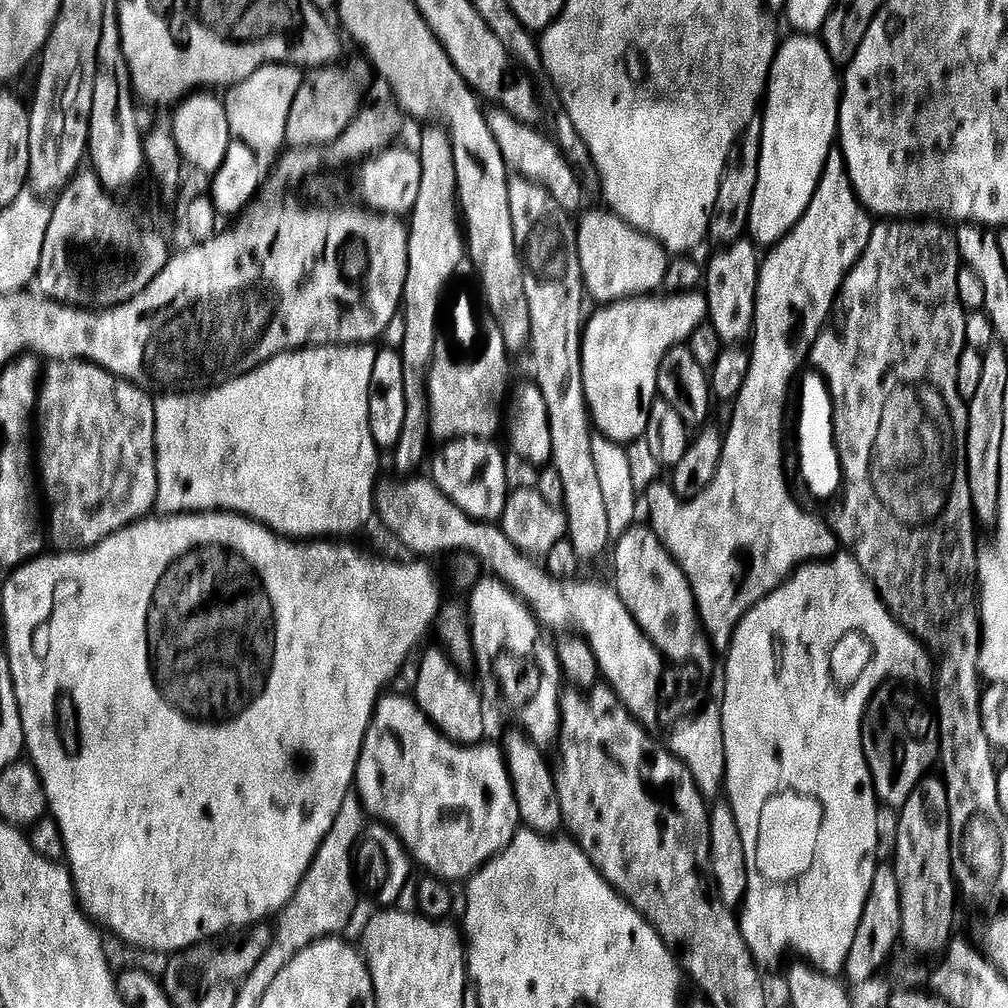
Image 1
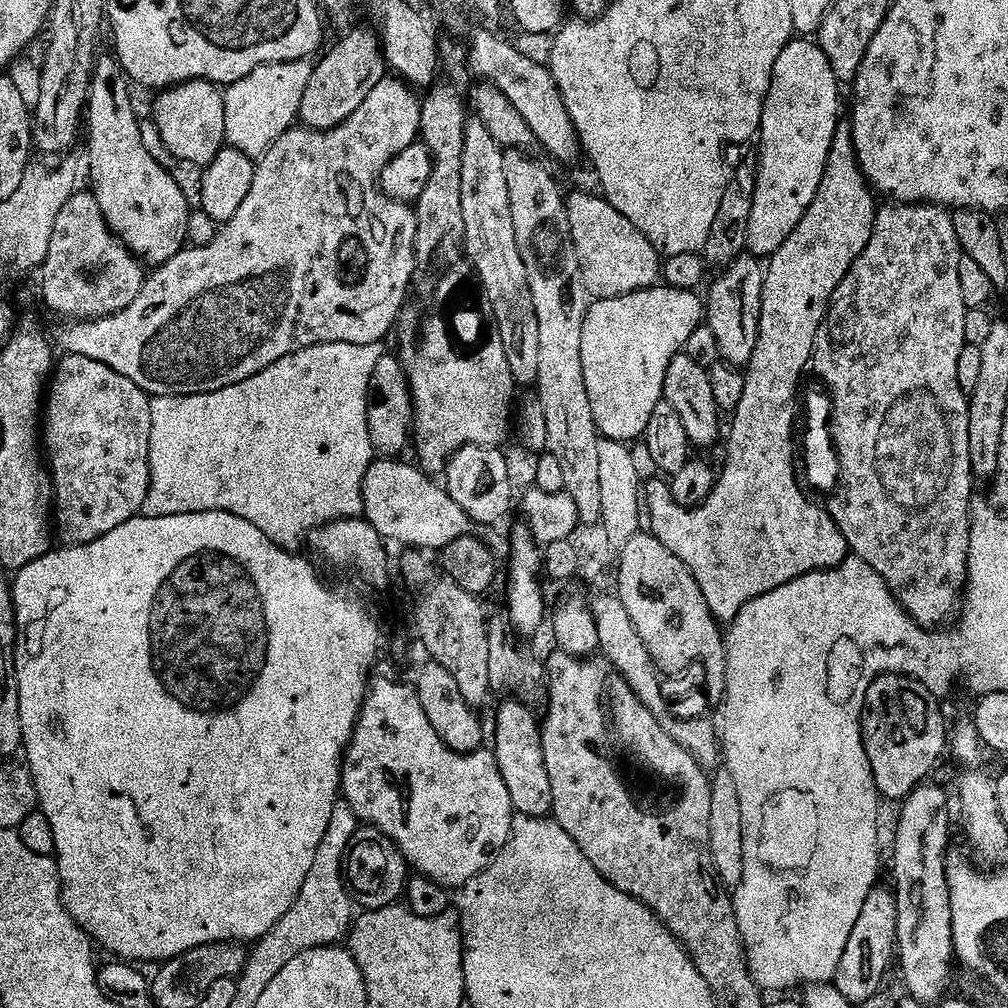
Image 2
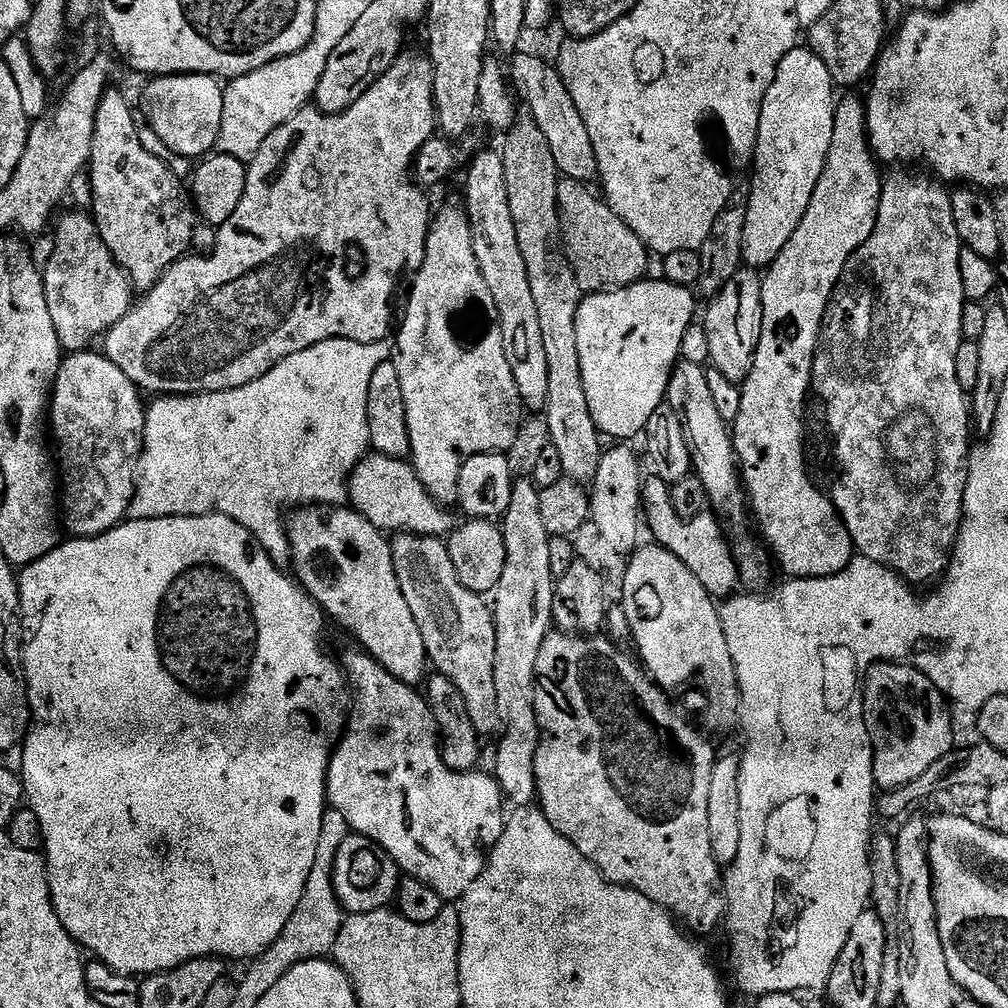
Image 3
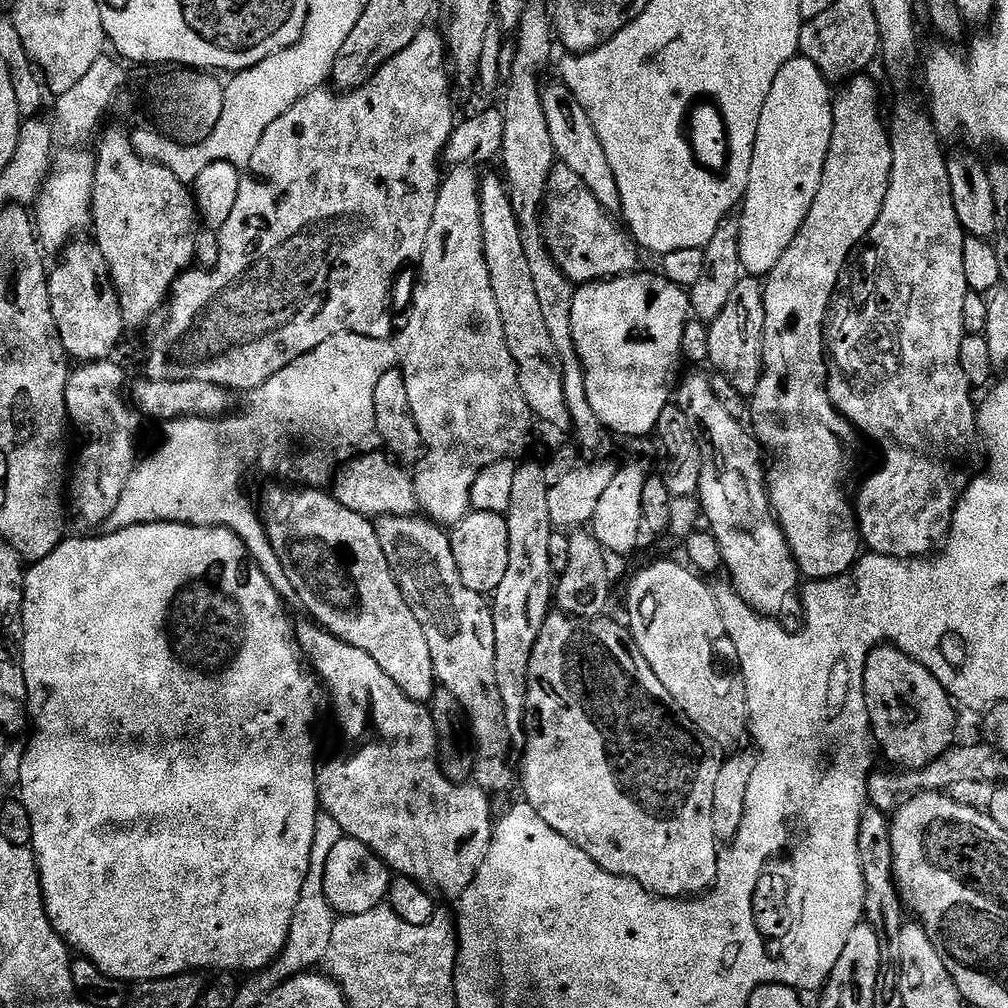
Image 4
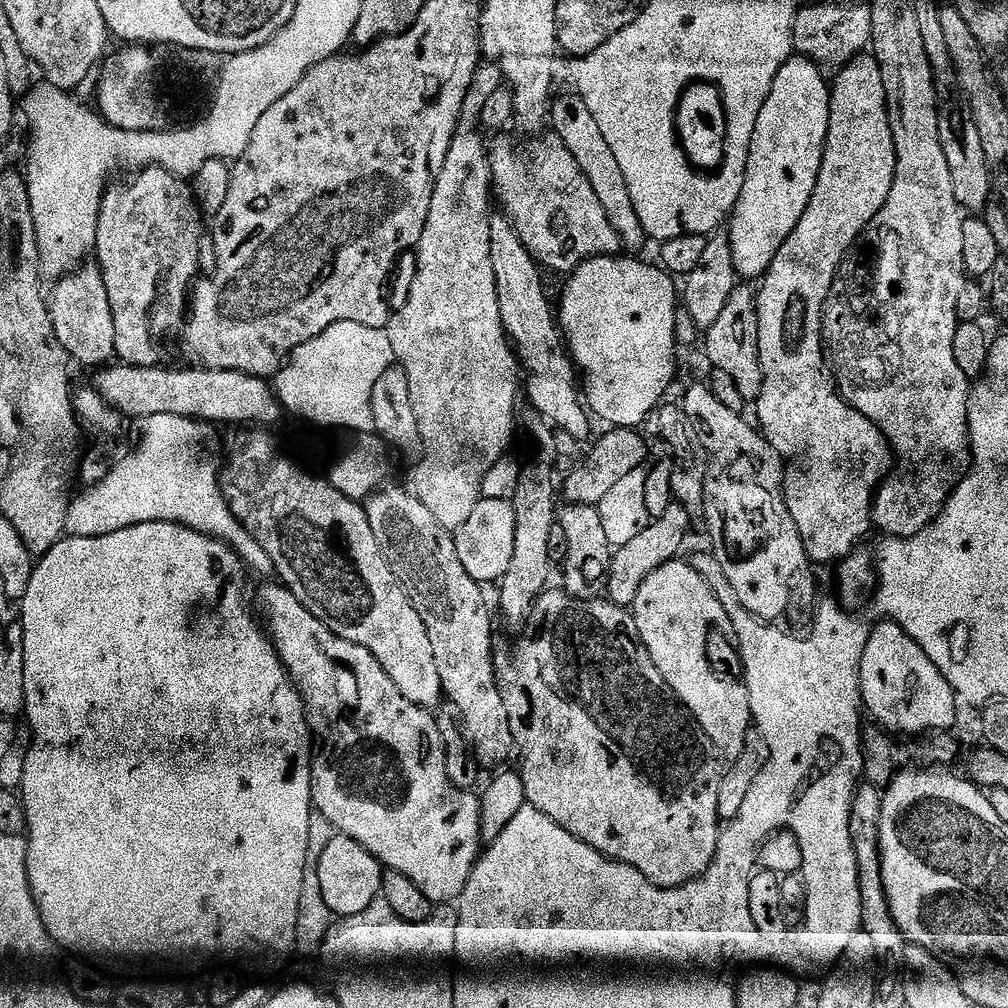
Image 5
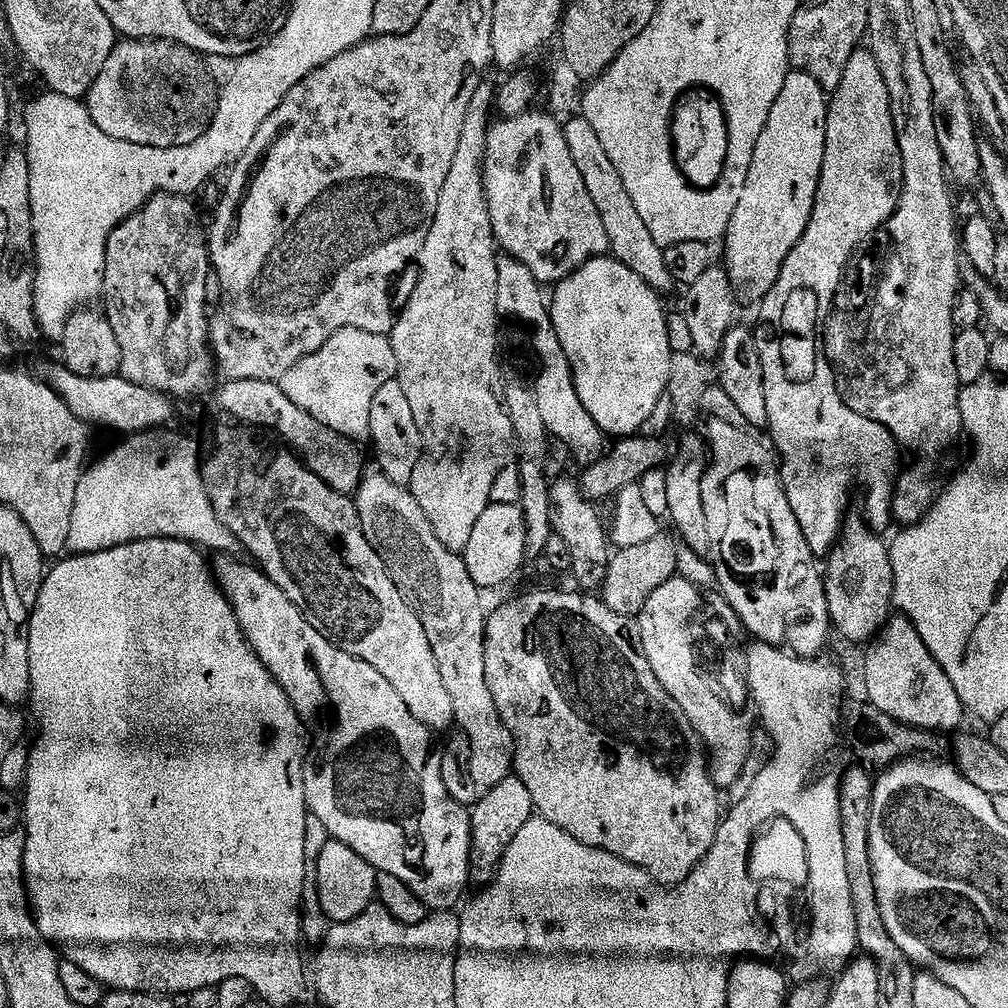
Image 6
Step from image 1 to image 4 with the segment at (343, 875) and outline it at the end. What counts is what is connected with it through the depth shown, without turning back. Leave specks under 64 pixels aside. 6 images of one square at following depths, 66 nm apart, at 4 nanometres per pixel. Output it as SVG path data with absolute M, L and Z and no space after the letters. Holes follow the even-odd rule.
M321 811L317 815L316 829L314 830L314 846L310 854L310 866L304 879L296 913L292 919L288 941L280 952L280 957L272 961L266 969L267 975L273 981L283 982L290 979L291 976L301 975L305 970L315 969L324 963L326 949L330 947L330 938L334 935L334 926L338 919L337 912L330 906L330 902L324 893L326 858L330 858L330 850L334 850L334 846L338 846L338 842L344 839L344 837L342 826L338 826L338 822L334 822L334 818L330 813Z

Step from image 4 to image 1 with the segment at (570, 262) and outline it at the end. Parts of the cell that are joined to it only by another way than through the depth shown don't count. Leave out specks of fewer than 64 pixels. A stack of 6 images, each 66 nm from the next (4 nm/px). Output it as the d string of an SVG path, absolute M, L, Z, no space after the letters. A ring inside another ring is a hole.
M611 210L603 211L585 211L576 224L578 258L587 295L607 306L618 300L659 293L664 288L670 263L668 249L659 240L643 236L637 228L626 223L623 216L617 216Z

